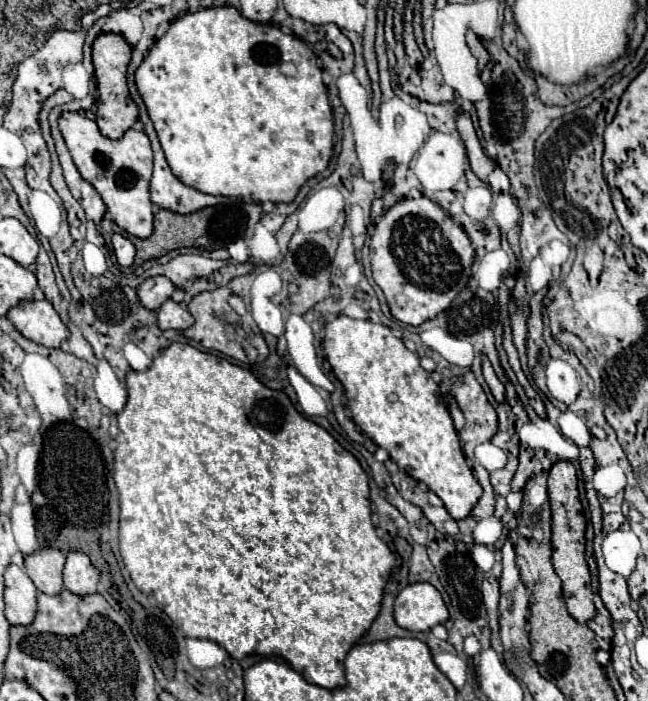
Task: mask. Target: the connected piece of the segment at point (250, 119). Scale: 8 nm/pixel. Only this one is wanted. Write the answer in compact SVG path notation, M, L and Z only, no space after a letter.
M233 6L203 8L199 12L187 12L185 16L181 16L179 20L175 20L171 24L169 32L163 34L157 40L157 44L145 56L143 64L137 68L137 90L143 96L143 102L145 102L147 110L149 110L149 118L153 120L153 126L157 130L159 142L163 146L165 158L167 158L173 174L183 184L187 184L187 186L191 186L195 190L201 190L205 194L213 194L213 196L237 196L237 198L243 198L245 202L253 202L255 200L257 204L269 202L269 200L275 202L275 204L279 204L279 202L293 202L293 198L297 196L299 188L309 178L321 174L329 166L329 160L331 160L331 154L333 154L333 132L335 132L335 128L333 128L333 112L331 112L331 106L329 106L327 88L325 88L323 78L321 78L321 68L317 66L317 56L297 36L285 34L285 32L281 32L281 28L277 28L273 24L249 22Z

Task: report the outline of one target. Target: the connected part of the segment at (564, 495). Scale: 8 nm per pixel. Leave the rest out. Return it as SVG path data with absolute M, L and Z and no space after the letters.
M555 462L549 472L549 500L551 500L551 548L553 548L553 568L563 582L563 596L569 614L577 622L589 622L595 616L593 592L591 592L591 574L585 562L585 526L587 520L583 516L583 506L579 500L579 480L577 470L571 462Z

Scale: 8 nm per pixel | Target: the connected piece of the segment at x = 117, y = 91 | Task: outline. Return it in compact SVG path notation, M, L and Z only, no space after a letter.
M99 34L93 42L93 66L99 88L99 104L97 104L97 126L107 138L121 138L139 118L139 108L131 100L127 88L127 66L131 62L131 46L125 42L121 34Z

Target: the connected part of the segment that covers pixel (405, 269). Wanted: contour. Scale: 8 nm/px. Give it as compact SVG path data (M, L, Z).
M425 196L403 198L391 206L377 222L369 246L373 280L383 290L393 318L411 326L443 312L471 278L475 250L469 236L439 204Z

